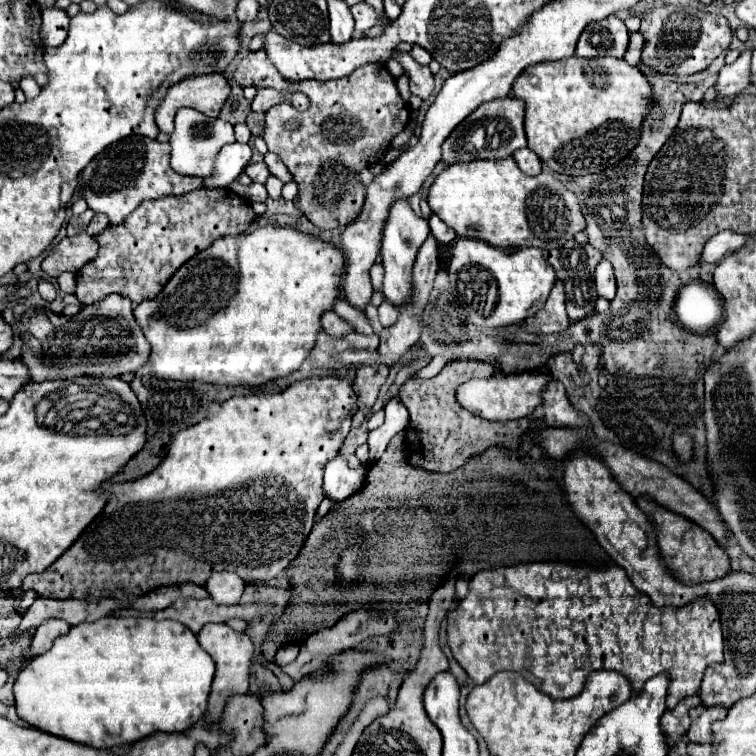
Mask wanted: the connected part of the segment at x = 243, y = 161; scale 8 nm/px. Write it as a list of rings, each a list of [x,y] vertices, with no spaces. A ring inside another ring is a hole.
[[[240,142],[226,144],[214,160],[214,172],[204,178],[204,188],[208,190],[228,188],[232,182],[238,180],[238,176],[250,162],[250,156],[252,150],[248,144],[240,144]]]

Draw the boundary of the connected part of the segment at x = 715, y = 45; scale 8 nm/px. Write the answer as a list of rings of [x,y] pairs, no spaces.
[[[662,6],[646,12],[640,32],[646,38],[642,64],[660,74],[686,76],[704,70],[732,42],[732,30],[724,16],[708,14],[692,6]]]

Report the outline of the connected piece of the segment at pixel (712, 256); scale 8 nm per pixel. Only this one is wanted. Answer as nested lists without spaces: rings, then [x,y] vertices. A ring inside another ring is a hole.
[[[722,230],[716,236],[712,236],[702,252],[702,260],[704,262],[718,262],[728,250],[734,252],[738,248],[742,248],[752,236],[750,234],[740,234],[740,232],[730,232],[730,230]]]

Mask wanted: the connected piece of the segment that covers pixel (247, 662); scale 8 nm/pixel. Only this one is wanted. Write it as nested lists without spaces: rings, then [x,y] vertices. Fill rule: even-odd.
[[[206,624],[198,634],[198,642],[216,662],[216,678],[212,682],[212,694],[210,694],[208,710],[204,716],[206,724],[216,724],[222,718],[222,708],[224,708],[224,702],[228,700],[228,696],[248,692],[250,666],[254,660],[254,642],[248,634],[236,632],[226,624]]]

